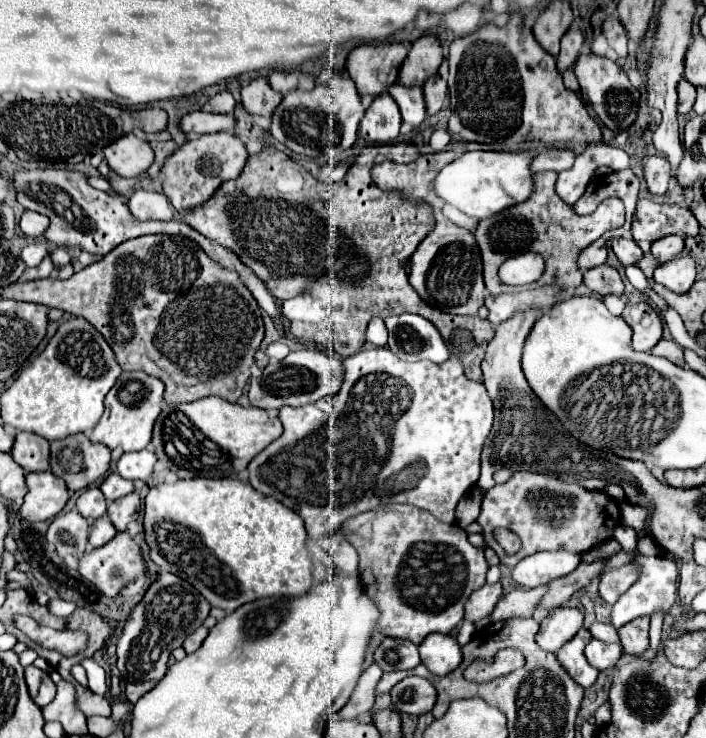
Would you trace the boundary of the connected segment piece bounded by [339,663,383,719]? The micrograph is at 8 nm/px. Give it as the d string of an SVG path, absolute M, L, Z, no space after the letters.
M371 665L363 671L363 675L359 677L359 683L349 699L349 703L339 711L341 717L349 717L349 719L357 719L363 713L369 713L373 707L373 699L375 699L375 685L381 679L383 671L379 665Z

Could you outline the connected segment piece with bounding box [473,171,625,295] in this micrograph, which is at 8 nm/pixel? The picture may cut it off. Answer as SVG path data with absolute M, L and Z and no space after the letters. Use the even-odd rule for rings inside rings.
M555 171L537 173L533 179L535 179L533 193L525 201L513 205L511 209L503 209L501 213L495 213L493 217L481 219L477 223L477 227L473 229L473 237L481 249L485 285L491 295L499 295L505 291L519 291L519 289L521 291L535 289L535 287L543 287L543 285L557 285L561 289L573 289L573 287L581 285L583 271L579 271L579 267L577 267L577 253L583 247L591 245L595 239L599 239L605 231L621 227L625 221L623 203L615 197L605 199L601 203L601 209L597 209L595 213L581 217L581 215L573 213L573 207L567 205L555 193L555 189L553 189L555 181L557 181ZM517 253L539 253L545 259L545 271L539 281L525 285L525 287L509 287L499 281L499 277L497 277L499 265L507 257L517 255Z

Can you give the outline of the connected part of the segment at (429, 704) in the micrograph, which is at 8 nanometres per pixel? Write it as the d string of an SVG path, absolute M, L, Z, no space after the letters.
M405 677L391 689L391 699L395 709L401 713L423 715L433 709L437 701L437 691L423 677Z

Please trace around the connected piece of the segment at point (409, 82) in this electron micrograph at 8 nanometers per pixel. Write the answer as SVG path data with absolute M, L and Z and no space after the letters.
M425 35L417 39L399 69L399 83L405 87L423 87L429 77L437 75L441 61L443 51L435 37Z

